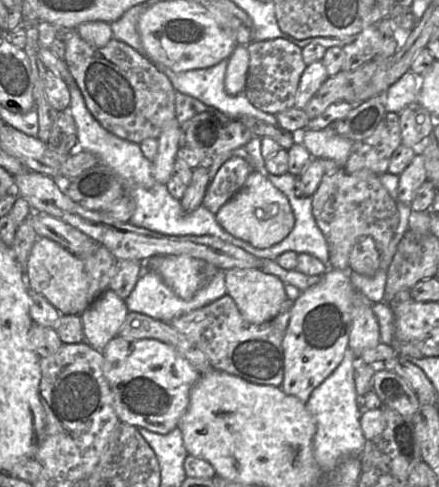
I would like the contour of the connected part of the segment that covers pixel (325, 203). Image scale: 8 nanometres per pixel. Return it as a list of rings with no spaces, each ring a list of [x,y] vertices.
[[[339,168],[334,173],[325,173],[318,189],[312,195],[312,213],[327,241],[329,264],[331,268],[340,271],[349,271],[349,255],[360,237],[372,237],[378,252],[381,253],[389,246],[399,224],[399,213],[395,201],[380,182],[379,176],[368,169],[348,173],[344,168]]]

